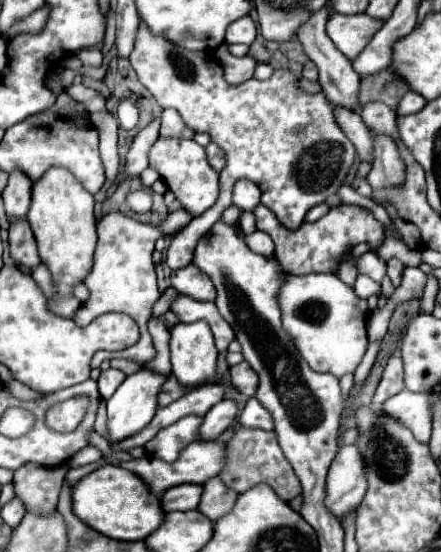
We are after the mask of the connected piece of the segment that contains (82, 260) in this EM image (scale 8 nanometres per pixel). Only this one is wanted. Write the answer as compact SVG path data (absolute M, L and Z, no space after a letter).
M50 167L32 185L32 203L26 217L38 241L40 257L48 265L58 289L58 295L48 301L48 307L50 311L71 319L74 309L80 305L80 301L72 295L72 287L86 279L96 247L94 197L82 185L78 185L78 179L74 175L70 177L68 169Z

